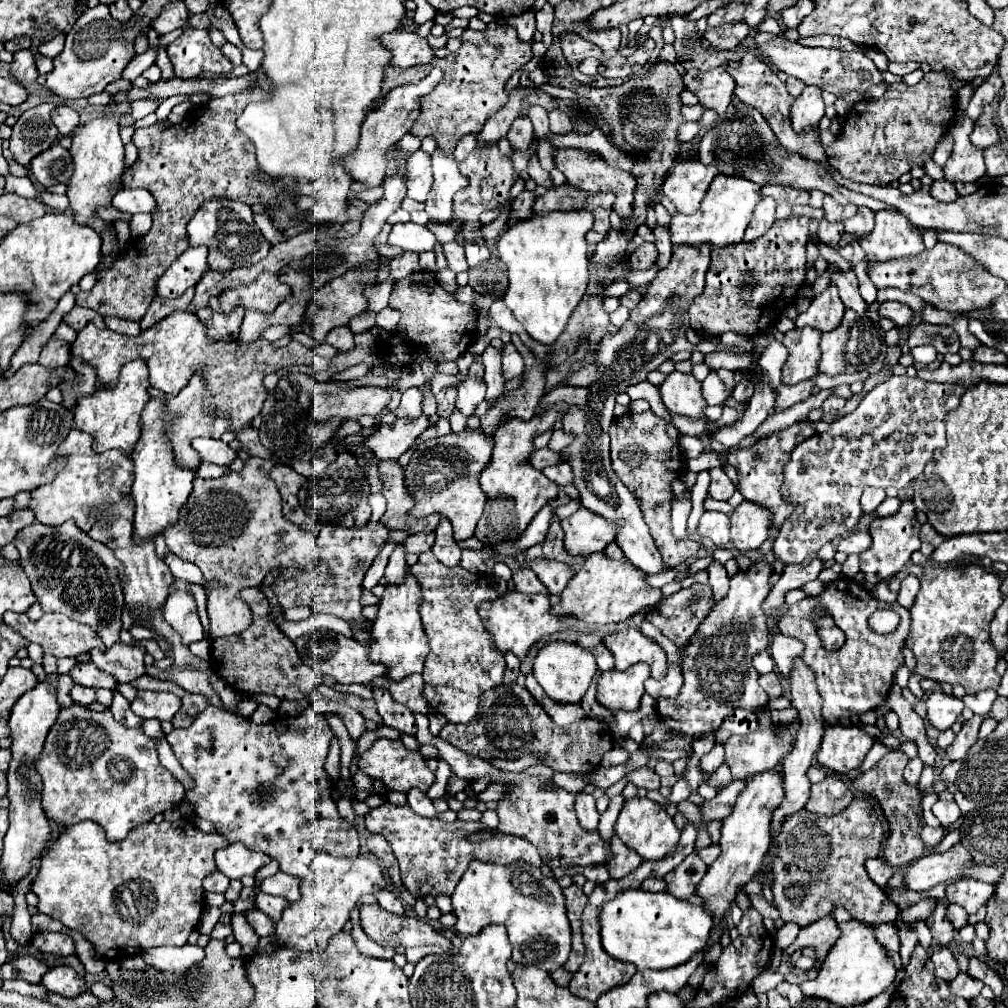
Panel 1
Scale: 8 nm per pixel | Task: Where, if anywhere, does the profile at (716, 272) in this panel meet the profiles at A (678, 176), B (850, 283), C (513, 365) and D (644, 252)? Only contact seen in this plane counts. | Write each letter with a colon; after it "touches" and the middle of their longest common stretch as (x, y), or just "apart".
A: apart
B: apart
C: apart
D: apart

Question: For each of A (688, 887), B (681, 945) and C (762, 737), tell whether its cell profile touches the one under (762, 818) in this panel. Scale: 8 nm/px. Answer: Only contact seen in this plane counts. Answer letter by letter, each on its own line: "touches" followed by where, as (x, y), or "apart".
A: touches (700, 880)
B: touches (713, 921)
C: touches (758, 772)

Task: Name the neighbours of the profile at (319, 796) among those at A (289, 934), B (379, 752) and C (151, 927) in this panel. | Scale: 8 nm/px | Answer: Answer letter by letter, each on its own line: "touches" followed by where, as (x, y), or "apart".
A: touches (330, 854)
B: apart
C: touches (223, 835)

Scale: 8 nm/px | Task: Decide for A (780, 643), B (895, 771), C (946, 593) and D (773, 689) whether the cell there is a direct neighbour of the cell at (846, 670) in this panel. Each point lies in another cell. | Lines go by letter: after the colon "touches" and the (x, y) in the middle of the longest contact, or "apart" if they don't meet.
A: touches (793, 637)
B: apart
C: touches (909, 627)
D: apart

